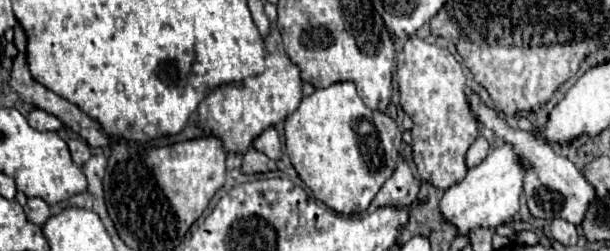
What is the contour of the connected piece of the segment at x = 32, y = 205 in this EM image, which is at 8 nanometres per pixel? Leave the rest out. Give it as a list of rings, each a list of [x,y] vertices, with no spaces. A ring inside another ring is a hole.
[[[29,198],[27,204],[25,204],[25,214],[27,214],[29,222],[43,226],[49,220],[51,210],[49,210],[49,204],[45,200],[41,200],[41,198]]]

